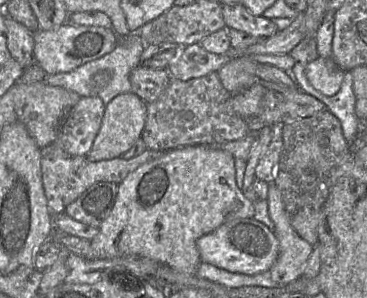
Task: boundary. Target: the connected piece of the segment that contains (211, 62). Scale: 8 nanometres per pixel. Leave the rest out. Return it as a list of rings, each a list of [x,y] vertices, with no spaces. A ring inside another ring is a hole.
[[[192,44],[180,48],[167,71],[172,79],[188,81],[218,72],[233,58],[231,54],[214,54],[206,51],[200,44]]]

